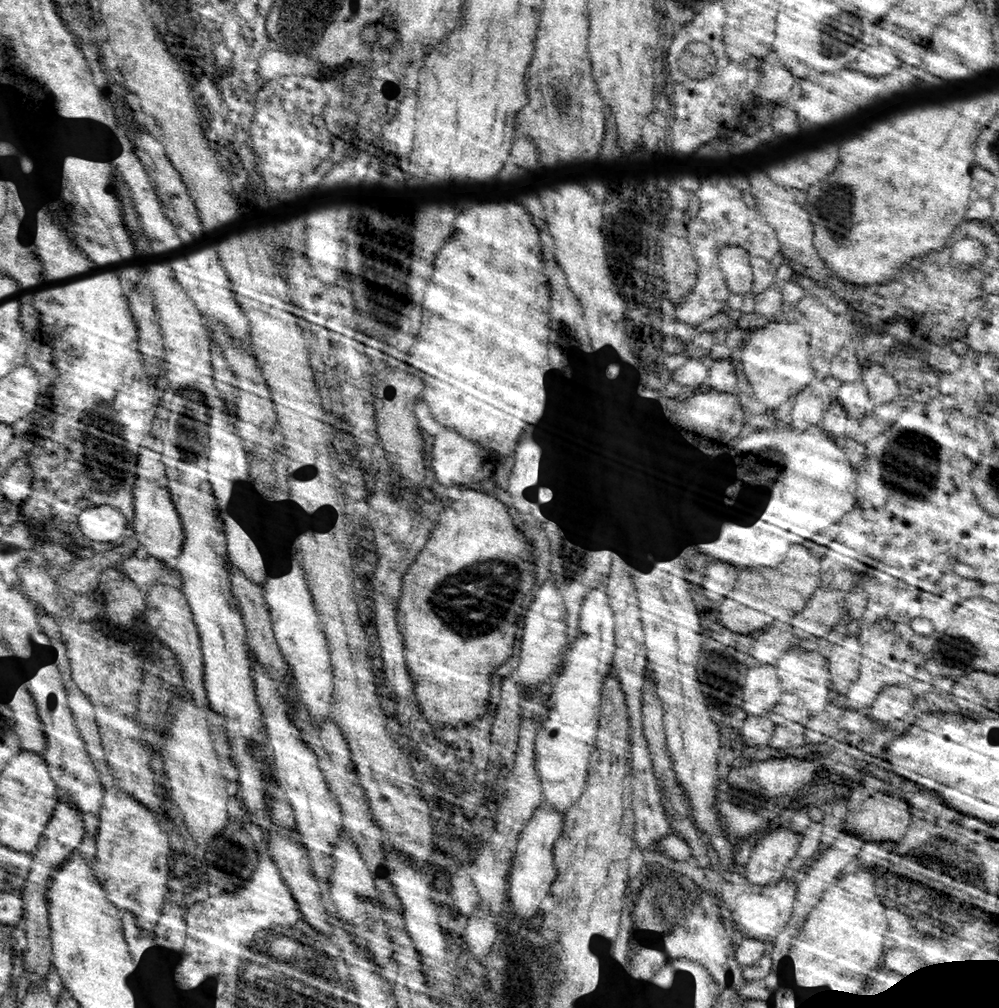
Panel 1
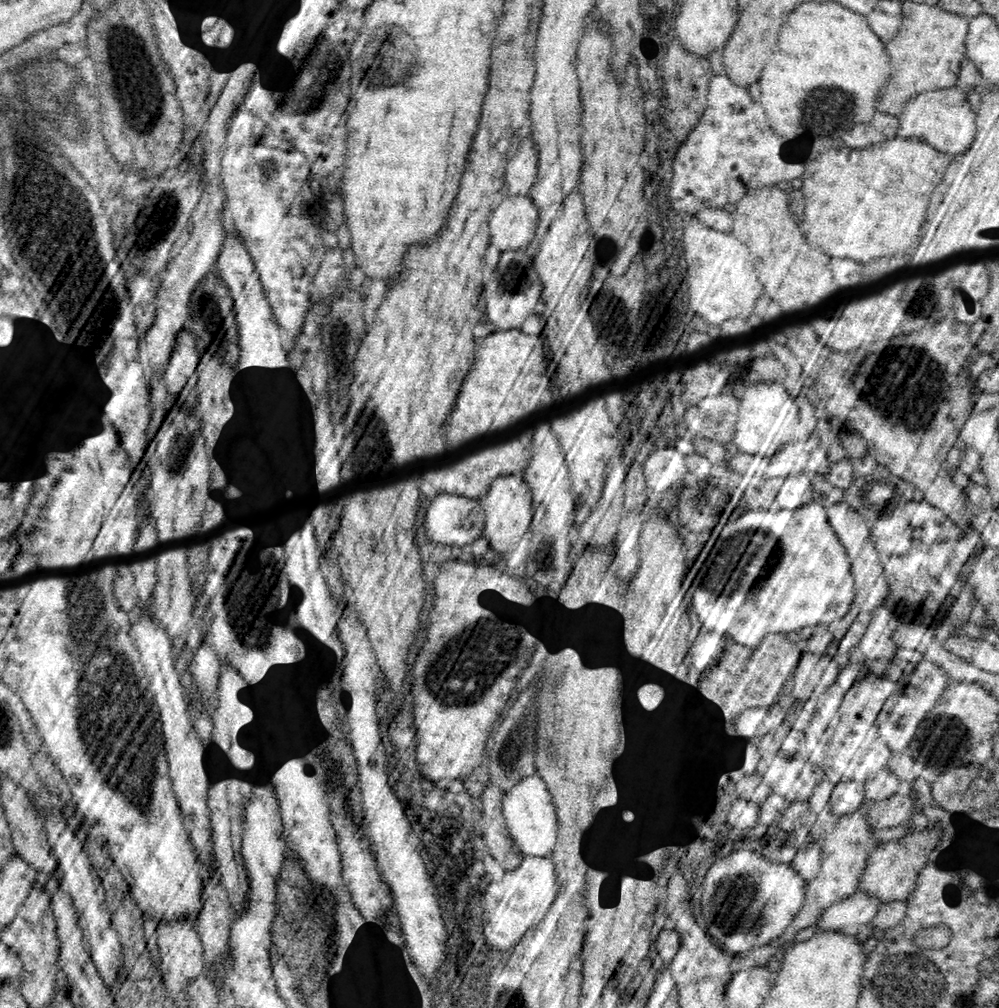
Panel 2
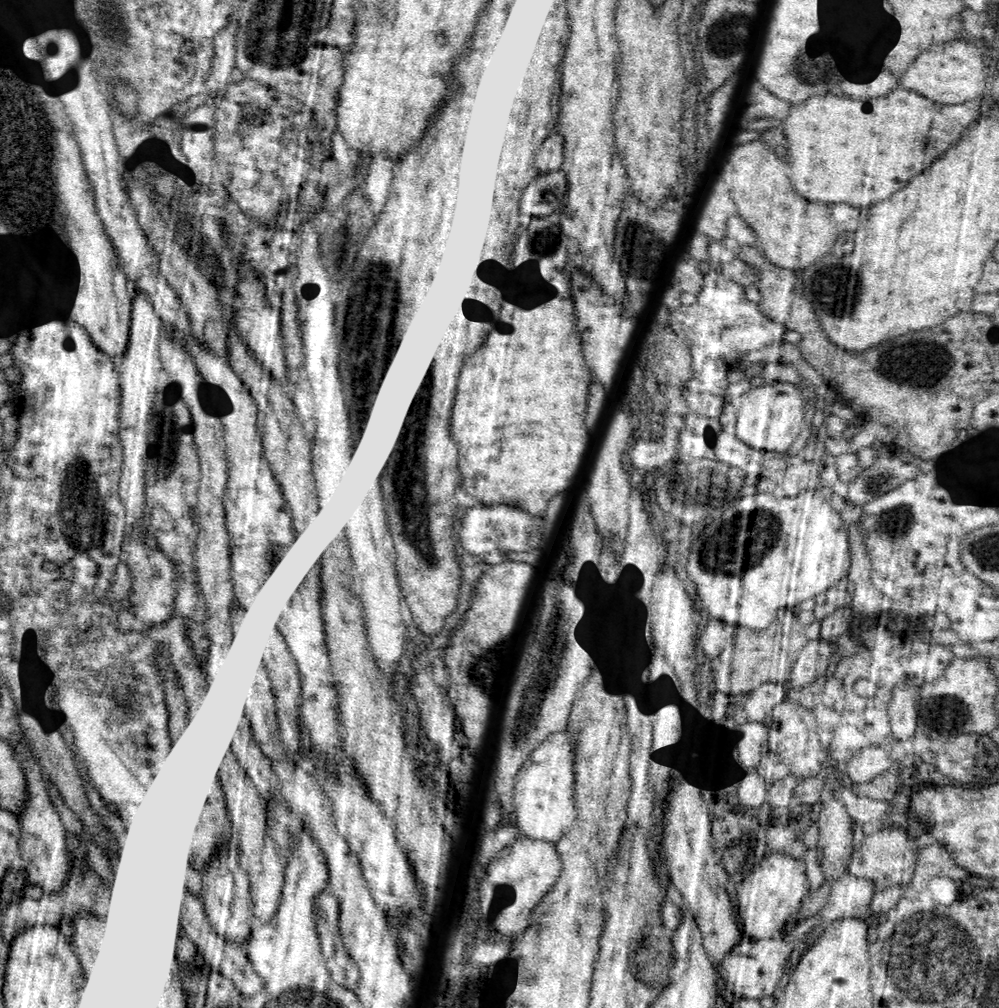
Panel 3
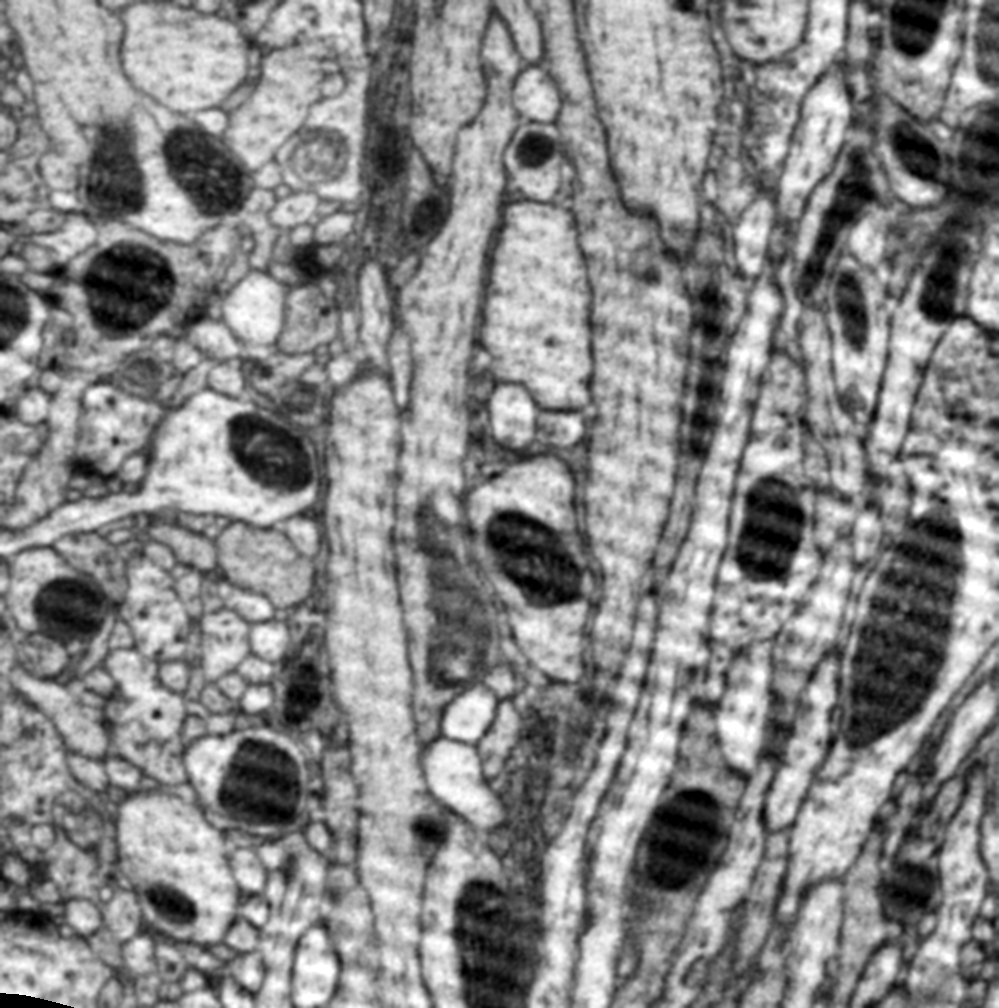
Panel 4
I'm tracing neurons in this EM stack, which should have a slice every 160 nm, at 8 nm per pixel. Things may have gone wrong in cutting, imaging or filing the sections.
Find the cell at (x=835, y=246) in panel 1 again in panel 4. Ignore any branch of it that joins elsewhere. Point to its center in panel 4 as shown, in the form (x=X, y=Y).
(x=138, y=164)

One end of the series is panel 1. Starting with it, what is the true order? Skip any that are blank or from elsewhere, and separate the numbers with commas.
1, 3, 2, 4

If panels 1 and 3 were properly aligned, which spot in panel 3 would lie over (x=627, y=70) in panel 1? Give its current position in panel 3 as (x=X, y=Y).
(x=652, y=103)

